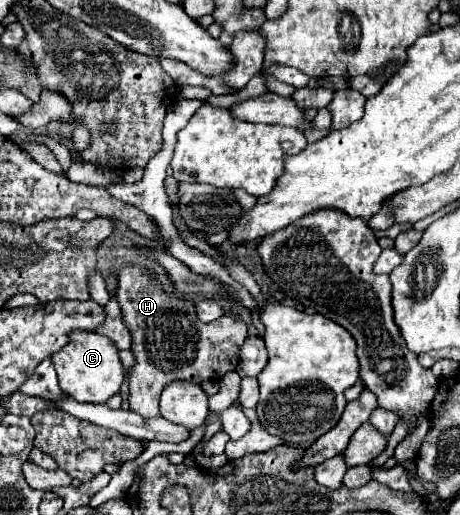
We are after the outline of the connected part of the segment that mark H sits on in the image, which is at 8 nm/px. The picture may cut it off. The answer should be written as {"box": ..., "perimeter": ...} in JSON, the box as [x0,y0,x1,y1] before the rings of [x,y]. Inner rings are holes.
{"box":[117,265,247,417],"perimeter":[[[123,265],[119,271],[119,287],[117,287],[117,301],[121,313],[125,317],[125,325],[133,333],[131,351],[135,355],[135,365],[129,369],[129,405],[131,411],[143,417],[157,417],[159,415],[159,397],[165,385],[171,381],[191,381],[203,383],[207,379],[221,379],[229,371],[235,371],[239,365],[239,349],[247,337],[247,323],[237,315],[223,315],[213,323],[203,323],[197,317],[195,305],[191,301],[173,297],[165,293],[159,281],[151,275],[151,271],[143,265]]]}

